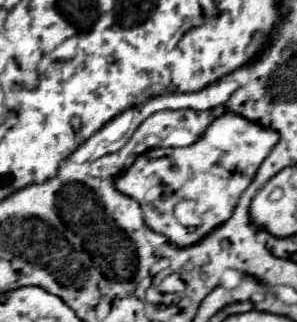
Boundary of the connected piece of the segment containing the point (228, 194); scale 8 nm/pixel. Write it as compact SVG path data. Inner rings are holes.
M225 112L207 126L205 134L201 134L195 144L187 148L153 148L143 152L133 162L133 166L117 176L115 186L119 192L141 204L145 224L151 230L167 236L167 240L177 248L191 246L231 218L241 192L251 184L257 168L273 150L277 140L279 134L275 130L249 122L243 116ZM169 174L173 174L171 180ZM153 186L163 186L163 196L155 202L149 202L145 194ZM181 200L197 200L197 216L203 220L201 226L183 226L177 222L173 208Z

